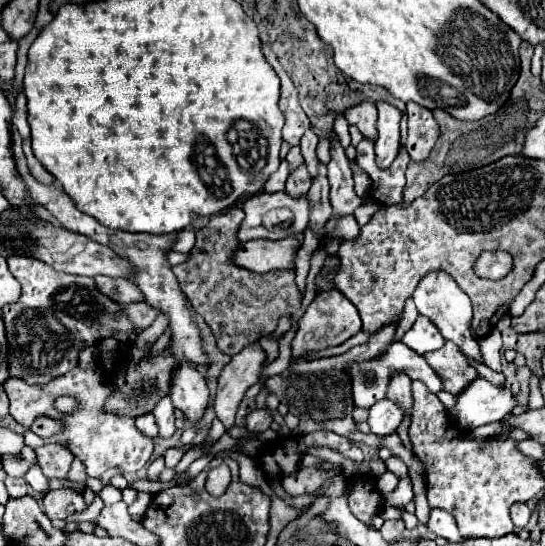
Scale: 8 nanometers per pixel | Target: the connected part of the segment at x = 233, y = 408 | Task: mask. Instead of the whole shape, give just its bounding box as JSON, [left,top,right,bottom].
[215,343,267,431]

